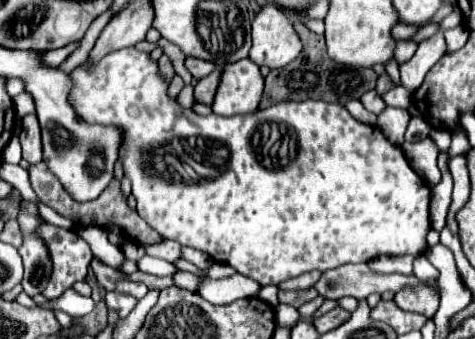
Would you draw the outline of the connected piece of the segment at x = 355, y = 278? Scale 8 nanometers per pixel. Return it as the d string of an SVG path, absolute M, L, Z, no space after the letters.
M345 264L335 270L323 272L321 280L315 284L315 290L325 300L341 300L345 296L353 296L357 300L365 300L369 294L383 294L415 286L431 286L439 292L437 280L419 280L413 274L377 274L369 270L367 264Z

